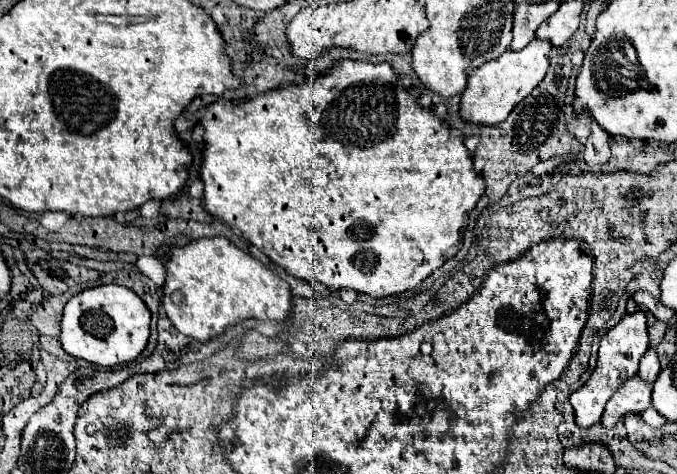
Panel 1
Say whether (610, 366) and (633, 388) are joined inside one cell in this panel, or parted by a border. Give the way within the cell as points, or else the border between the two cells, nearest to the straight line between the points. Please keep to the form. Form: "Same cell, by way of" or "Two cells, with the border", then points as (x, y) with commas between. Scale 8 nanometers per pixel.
Two cells, with the border (601, 422), (608, 399), (614, 395), (618, 387), (622, 386), (622, 383), (625, 383), (630, 377), (637, 374)

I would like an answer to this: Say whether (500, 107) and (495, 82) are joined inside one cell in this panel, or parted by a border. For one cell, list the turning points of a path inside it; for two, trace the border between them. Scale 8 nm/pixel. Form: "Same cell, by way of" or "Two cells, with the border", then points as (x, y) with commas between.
Same cell, by way of (496, 95)

